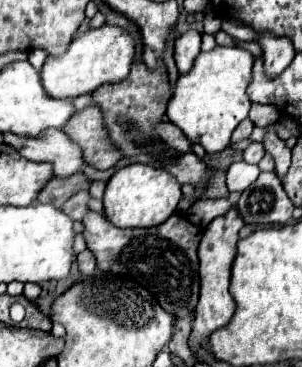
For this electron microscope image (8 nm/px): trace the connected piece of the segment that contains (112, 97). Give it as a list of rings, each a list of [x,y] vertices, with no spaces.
[[[133,62],[131,74],[125,80],[117,82],[117,84],[103,84],[91,96],[93,96],[93,102],[103,112],[103,126],[109,132],[113,146],[119,152],[123,152],[123,156],[129,158],[131,162],[141,162],[141,164],[149,164],[149,166],[167,170],[169,174],[173,174],[177,178],[179,184],[195,186],[205,176],[211,178],[215,174],[193,152],[183,154],[173,148],[165,148],[163,140],[159,140],[159,136],[155,132],[155,126],[161,122],[161,118],[165,114],[167,100],[171,98],[169,72],[165,66],[155,68],[155,72],[151,72],[151,68],[147,68],[143,62]]]

